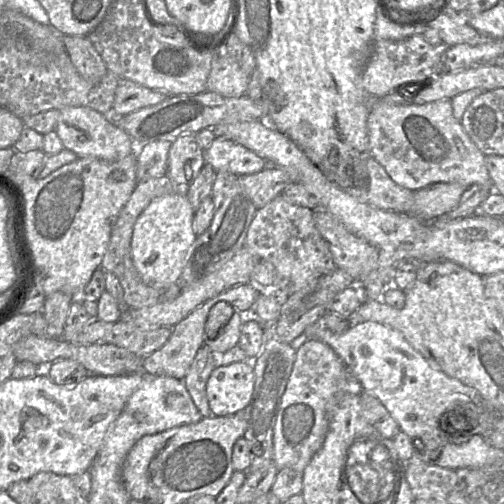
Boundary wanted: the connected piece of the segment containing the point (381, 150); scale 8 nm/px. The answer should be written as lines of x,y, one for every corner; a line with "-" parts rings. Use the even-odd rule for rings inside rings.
378,99
368,117
369,152
393,182
411,191
435,183
458,183
466,188
474,184
491,184
484,155
466,134
461,122
453,116
450,99
422,105
391,104

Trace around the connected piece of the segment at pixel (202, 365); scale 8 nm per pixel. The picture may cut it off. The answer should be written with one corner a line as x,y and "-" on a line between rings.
204,345
197,352
183,383
202,418
214,417
209,408
206,385
215,369
212,351

